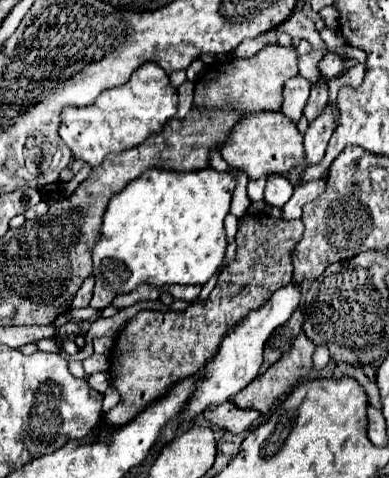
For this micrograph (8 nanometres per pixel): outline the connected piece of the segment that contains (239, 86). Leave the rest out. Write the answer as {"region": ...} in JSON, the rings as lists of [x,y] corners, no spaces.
{"region":[[[271,45],[257,57],[247,61],[229,61],[217,75],[207,77],[207,69],[195,83],[195,107],[205,109],[235,109],[239,113],[251,111],[279,111],[283,103],[283,83],[297,75],[297,51],[295,47]]]}

